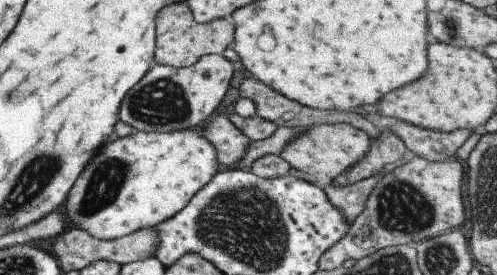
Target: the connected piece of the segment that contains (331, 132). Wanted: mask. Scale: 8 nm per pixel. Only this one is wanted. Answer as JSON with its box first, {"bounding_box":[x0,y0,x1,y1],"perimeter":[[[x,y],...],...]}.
{"bounding_box":[278,123,369,179],"perimeter":[[[347,123],[321,124],[304,128],[300,134],[291,138],[278,154],[290,167],[307,175],[323,173],[334,179],[341,173],[346,174],[353,164],[360,161],[369,151],[368,143],[369,138],[365,132]]]}

